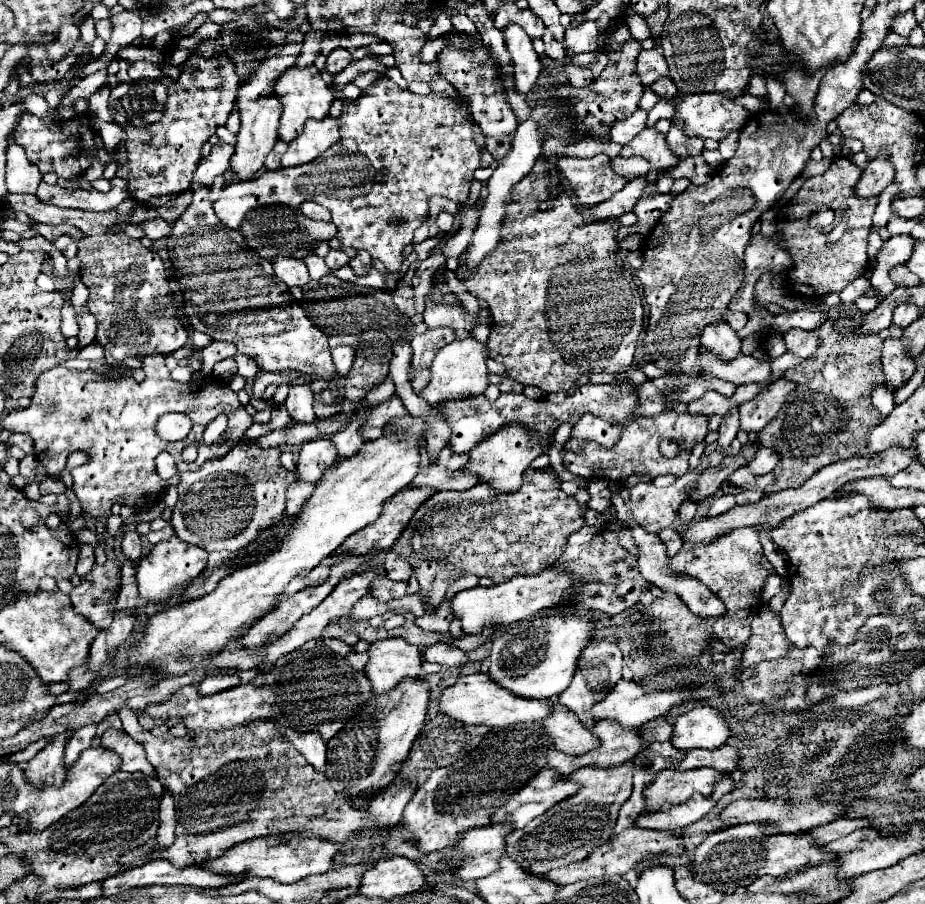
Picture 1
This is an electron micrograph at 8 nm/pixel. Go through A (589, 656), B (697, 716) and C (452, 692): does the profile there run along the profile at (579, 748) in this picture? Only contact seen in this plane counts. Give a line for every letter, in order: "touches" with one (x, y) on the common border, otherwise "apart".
A: touches (575, 714)
B: apart
C: touches (551, 713)

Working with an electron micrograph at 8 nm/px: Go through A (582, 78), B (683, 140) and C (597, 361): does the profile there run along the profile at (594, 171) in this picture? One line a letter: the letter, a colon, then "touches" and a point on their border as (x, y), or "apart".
A: apart
B: apart
C: touches (573, 200)

